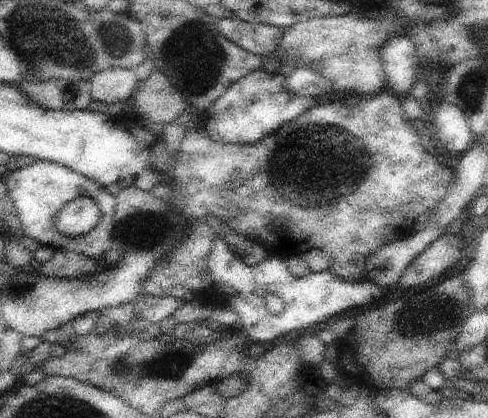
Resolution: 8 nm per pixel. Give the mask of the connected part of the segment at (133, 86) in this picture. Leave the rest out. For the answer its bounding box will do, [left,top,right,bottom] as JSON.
[90,67,140,104]

